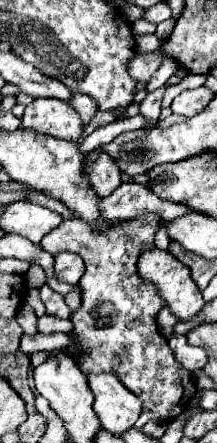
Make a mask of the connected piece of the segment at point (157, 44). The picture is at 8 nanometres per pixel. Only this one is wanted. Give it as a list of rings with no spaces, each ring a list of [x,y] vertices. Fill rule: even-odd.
[[[134,33],[134,41],[136,41],[136,49],[142,53],[152,53],[160,49],[164,39],[160,39],[156,33],[152,35],[138,35]]]

